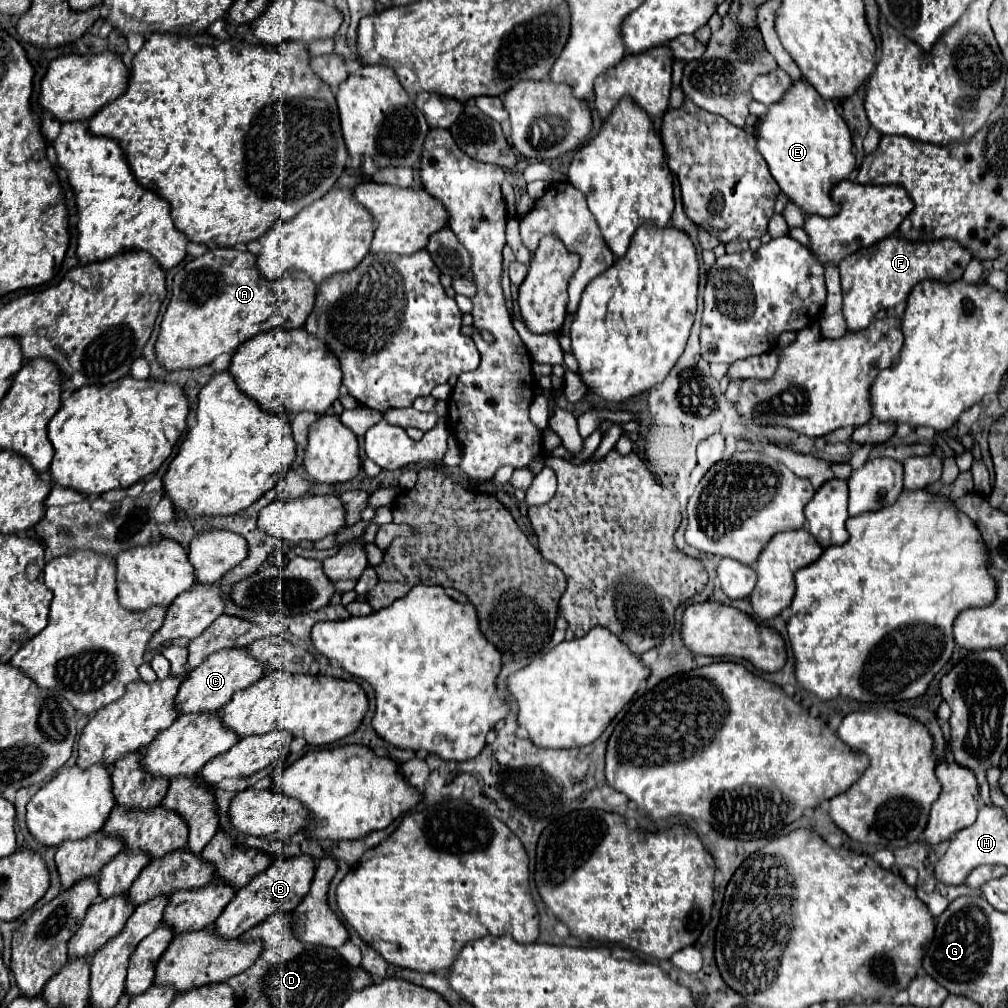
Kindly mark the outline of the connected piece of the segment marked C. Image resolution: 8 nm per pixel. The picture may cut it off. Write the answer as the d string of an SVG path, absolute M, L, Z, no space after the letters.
M223 648L209 654L201 666L193 668L177 694L179 714L199 714L221 710L237 690L243 690L263 676L263 664L255 660L247 648Z

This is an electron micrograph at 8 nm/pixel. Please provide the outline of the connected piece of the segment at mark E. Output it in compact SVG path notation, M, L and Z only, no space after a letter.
M799 80L789 88L781 102L769 106L769 112L759 122L757 134L757 148L763 154L771 176L795 206L807 214L825 218L839 212L839 204L833 202L831 190L841 180L847 180L857 164L851 152L849 128L831 100L823 100L813 86Z

